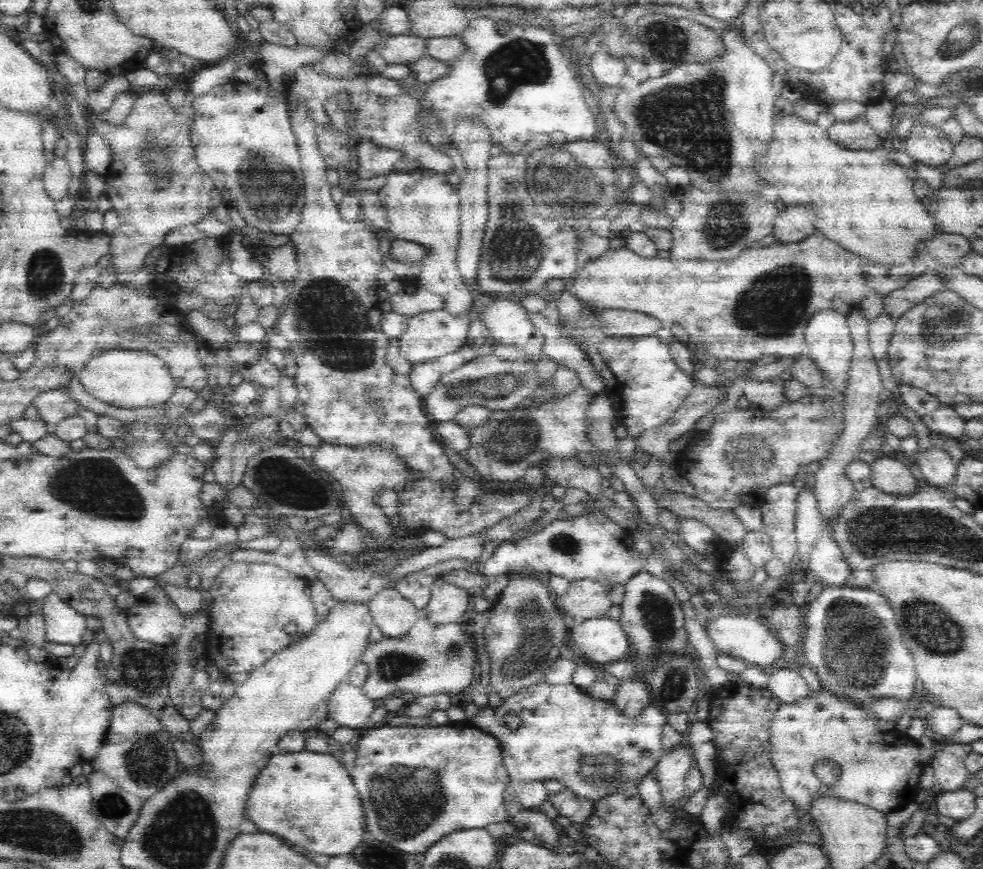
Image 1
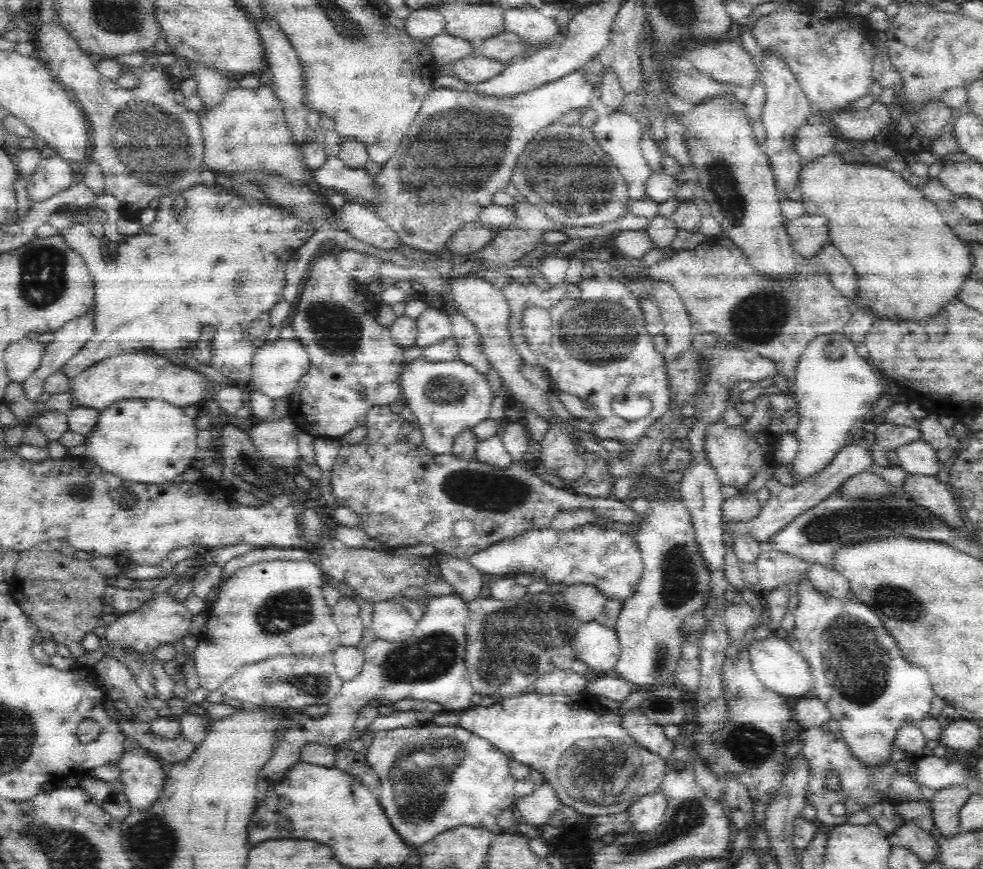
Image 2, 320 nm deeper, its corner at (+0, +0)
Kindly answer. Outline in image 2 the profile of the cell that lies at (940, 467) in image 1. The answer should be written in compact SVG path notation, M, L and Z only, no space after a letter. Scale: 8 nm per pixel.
M916 440L896 448L895 452L898 455L899 467L908 474L939 477L942 473L936 449L926 440Z

